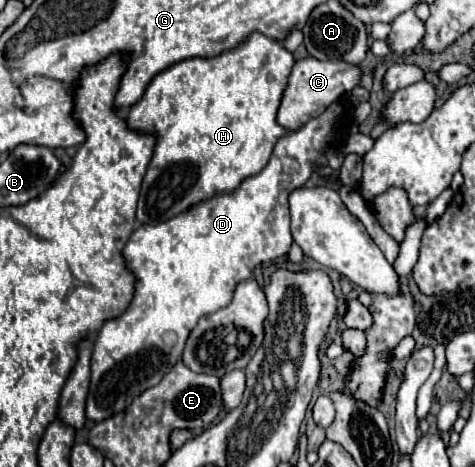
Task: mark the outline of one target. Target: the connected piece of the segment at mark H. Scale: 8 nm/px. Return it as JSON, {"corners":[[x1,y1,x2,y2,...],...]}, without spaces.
{"corners":[[254,31,234,49,222,51,216,57,184,59,150,81,142,99,132,105,128,113,130,129,158,135,154,157,148,165,138,199,136,219,140,223,162,223,202,199,232,191,242,179,256,175,268,165,276,141,286,133,276,115,294,63,294,53,284,47,284,41]]}

